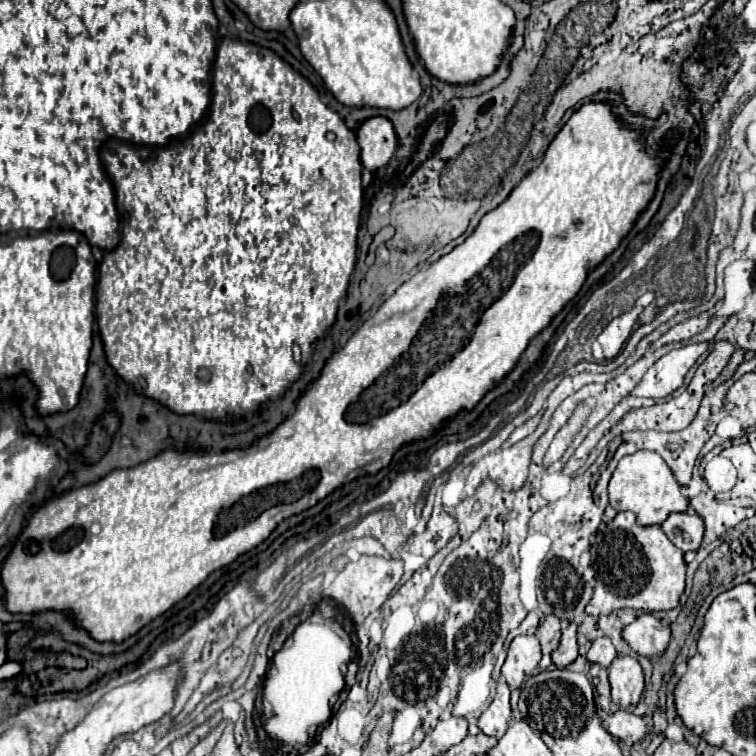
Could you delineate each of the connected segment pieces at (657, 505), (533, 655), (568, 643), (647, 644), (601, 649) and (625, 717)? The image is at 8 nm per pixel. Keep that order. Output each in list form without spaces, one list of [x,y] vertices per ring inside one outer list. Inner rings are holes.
[[[639,451],[619,461],[609,481],[609,503],[615,511],[633,511],[641,527],[661,525],[671,513],[685,513],[689,509],[689,499],[681,493],[673,471],[653,451]]]
[[[535,635],[515,637],[509,645],[507,659],[503,663],[503,677],[511,689],[519,689],[525,677],[533,675],[541,661],[541,647]]]
[[[569,623],[563,629],[563,637],[561,637],[561,645],[559,649],[555,649],[553,653],[553,663],[557,669],[565,669],[567,665],[571,665],[577,659],[579,653],[579,645],[577,645],[577,625]]]
[[[645,613],[637,617],[635,623],[623,629],[623,639],[629,643],[629,647],[637,655],[655,659],[667,651],[669,641],[671,641],[671,629],[663,621]]]
[[[607,637],[595,639],[593,645],[591,645],[591,649],[587,651],[587,659],[591,663],[599,663],[601,667],[609,667],[615,657],[617,657],[617,651],[615,651],[613,643]]]
[[[617,711],[611,713],[607,719],[603,719],[603,727],[619,741],[625,741],[627,745],[639,743],[645,737],[645,721],[629,711]]]

